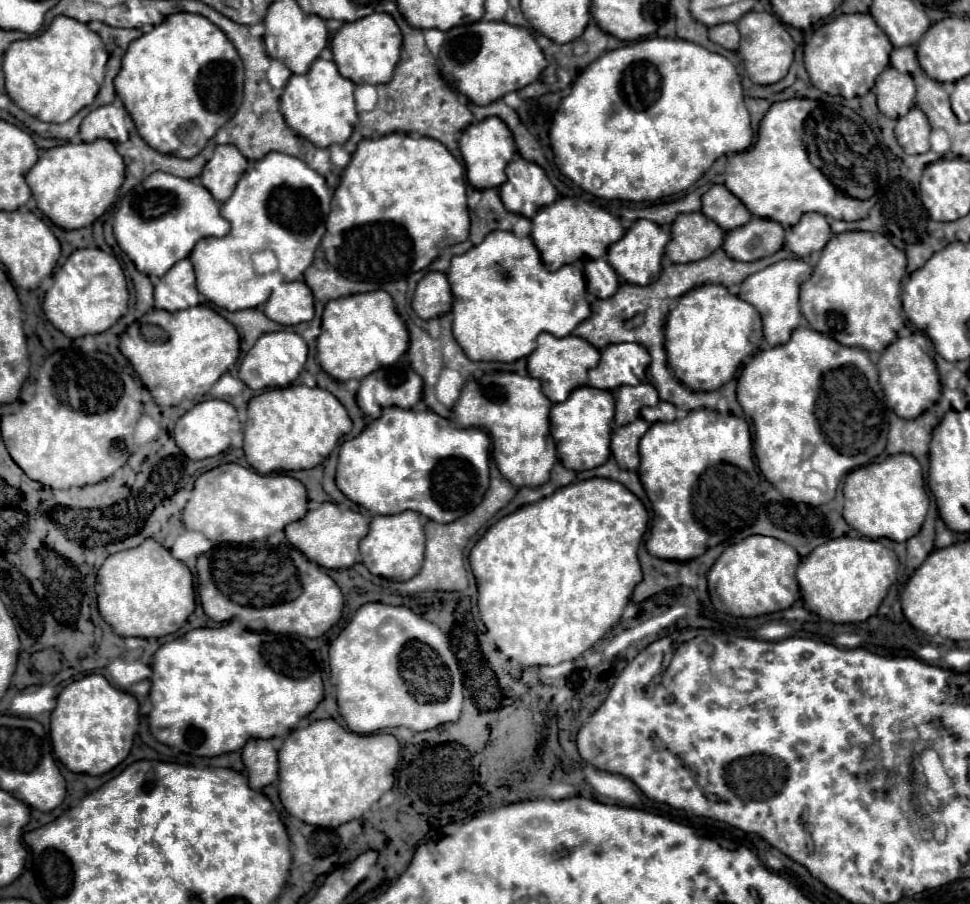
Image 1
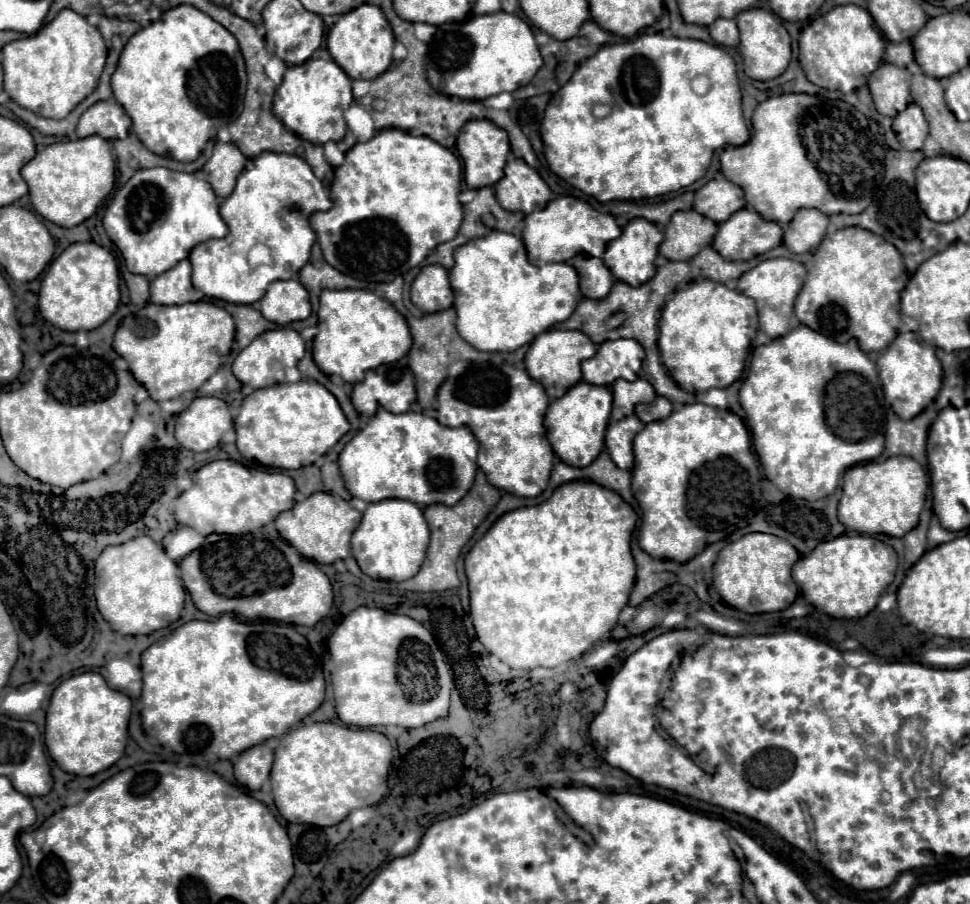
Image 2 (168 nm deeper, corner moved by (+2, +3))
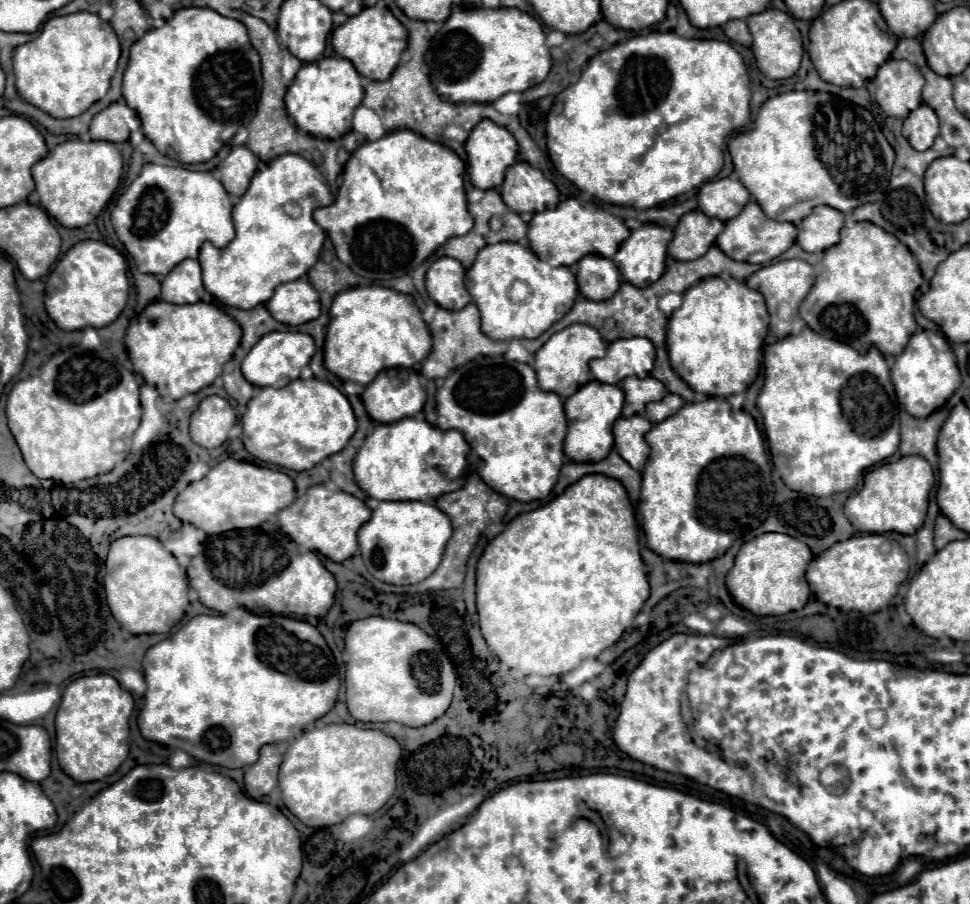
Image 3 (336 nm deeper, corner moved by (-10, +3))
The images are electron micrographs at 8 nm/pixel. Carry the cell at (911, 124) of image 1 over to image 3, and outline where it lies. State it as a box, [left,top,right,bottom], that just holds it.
[903,103,939,151]

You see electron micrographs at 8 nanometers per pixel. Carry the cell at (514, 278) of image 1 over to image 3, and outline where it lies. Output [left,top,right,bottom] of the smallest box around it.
[465,243,577,341]

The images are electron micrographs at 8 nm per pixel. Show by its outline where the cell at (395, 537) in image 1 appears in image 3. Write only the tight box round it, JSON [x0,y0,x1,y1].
[357,501,451,585]

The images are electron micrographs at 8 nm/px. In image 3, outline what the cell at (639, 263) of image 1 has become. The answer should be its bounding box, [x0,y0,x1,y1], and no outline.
[613,223,671,287]

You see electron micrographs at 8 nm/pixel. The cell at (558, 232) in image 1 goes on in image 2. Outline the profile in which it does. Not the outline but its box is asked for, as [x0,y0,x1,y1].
[523,195,621,267]

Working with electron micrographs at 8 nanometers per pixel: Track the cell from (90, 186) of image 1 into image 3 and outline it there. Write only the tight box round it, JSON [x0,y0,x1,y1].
[31,141,123,227]

